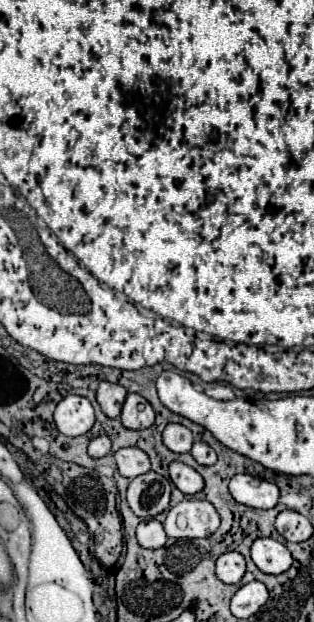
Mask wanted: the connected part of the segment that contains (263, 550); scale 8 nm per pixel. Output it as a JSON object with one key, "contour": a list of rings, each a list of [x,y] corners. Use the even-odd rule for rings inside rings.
{"contour":[[[256,539],[252,543],[252,559],[256,563],[256,567],[264,573],[270,573],[270,575],[278,575],[278,573],[284,573],[290,569],[292,565],[292,555],[290,551],[274,541],[274,539]]]}

